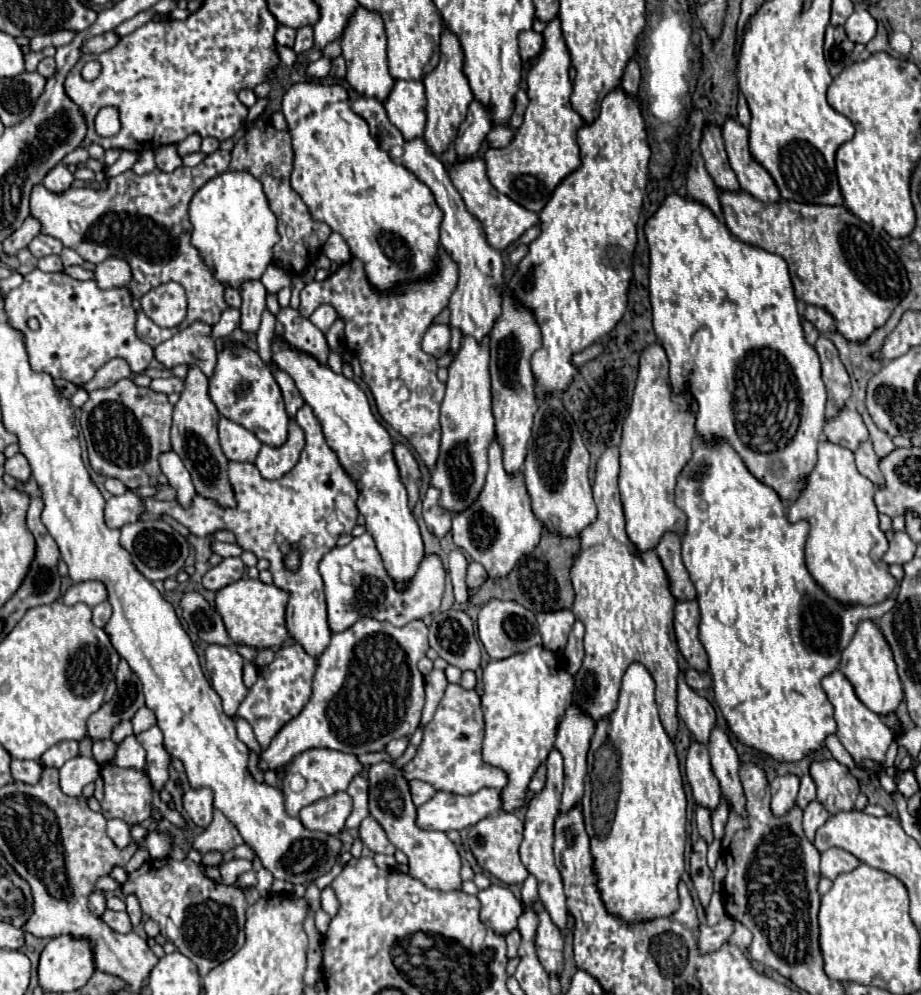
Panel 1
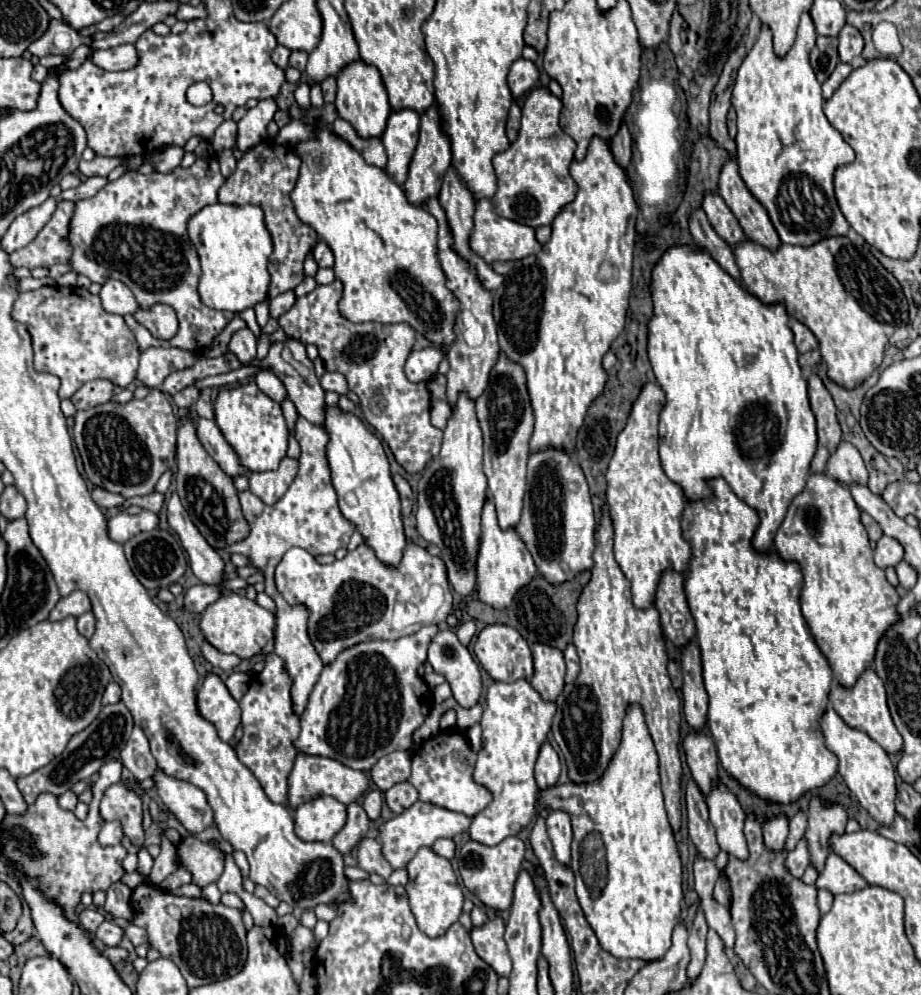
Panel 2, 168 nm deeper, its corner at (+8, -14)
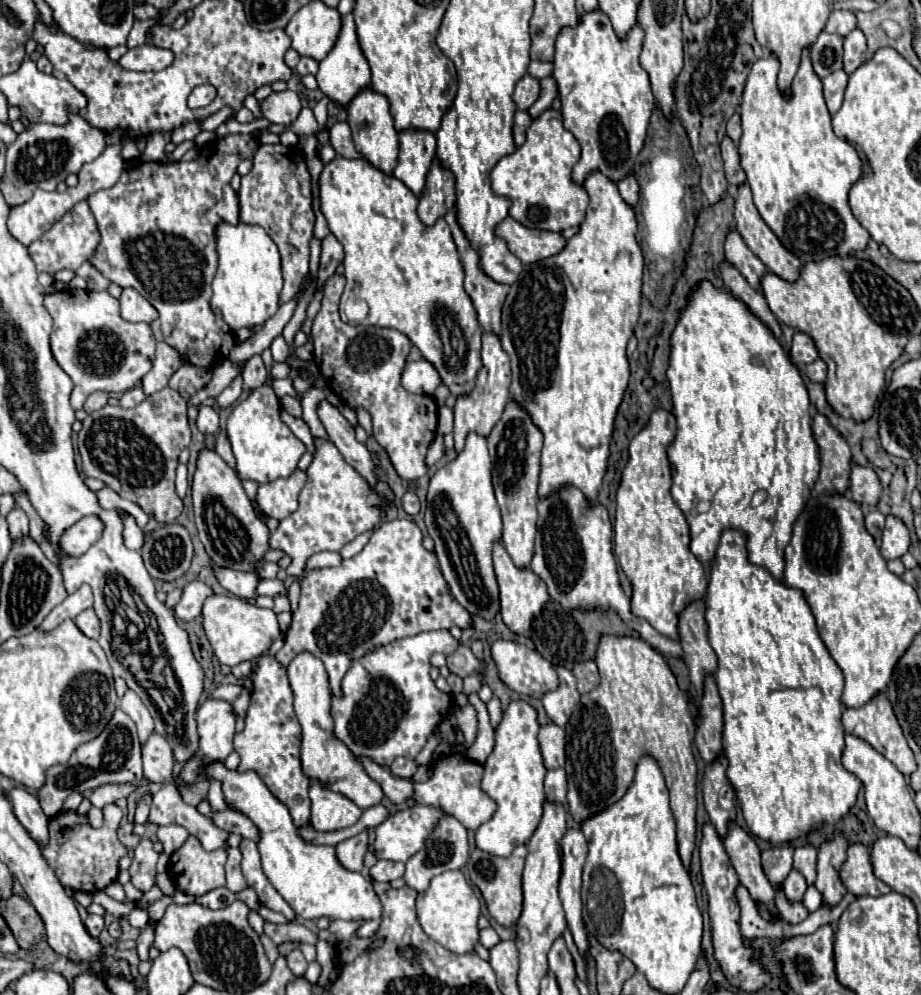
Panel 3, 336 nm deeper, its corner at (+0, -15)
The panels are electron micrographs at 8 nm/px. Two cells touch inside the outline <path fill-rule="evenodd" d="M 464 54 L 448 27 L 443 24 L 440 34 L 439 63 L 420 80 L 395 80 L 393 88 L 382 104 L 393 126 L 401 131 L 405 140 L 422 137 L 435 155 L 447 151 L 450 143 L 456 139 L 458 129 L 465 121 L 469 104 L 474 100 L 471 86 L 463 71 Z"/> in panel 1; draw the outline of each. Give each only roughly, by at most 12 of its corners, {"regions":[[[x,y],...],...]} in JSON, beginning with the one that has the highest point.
{"regions":[[[443,24],[423,78],[422,138],[447,151],[474,100],[459,40]],[[395,80],[382,104],[405,140],[423,137],[423,81]]]}

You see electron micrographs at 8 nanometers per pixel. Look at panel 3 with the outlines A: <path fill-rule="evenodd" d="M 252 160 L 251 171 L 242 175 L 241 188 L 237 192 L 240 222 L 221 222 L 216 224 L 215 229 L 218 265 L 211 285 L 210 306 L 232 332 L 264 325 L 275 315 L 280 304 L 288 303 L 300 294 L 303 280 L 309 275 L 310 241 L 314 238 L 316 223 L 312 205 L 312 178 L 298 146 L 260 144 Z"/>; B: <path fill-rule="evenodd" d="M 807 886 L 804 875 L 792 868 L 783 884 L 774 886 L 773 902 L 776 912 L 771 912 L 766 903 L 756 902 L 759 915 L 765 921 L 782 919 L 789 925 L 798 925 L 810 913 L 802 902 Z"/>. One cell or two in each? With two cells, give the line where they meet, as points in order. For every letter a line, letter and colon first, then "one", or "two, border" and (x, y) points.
A: two, border (240, 222), (258, 224), (278, 249), (283, 282), (278, 295), (279, 304)
B: two, border (782, 885), (782, 891), (789, 899), (801, 901)

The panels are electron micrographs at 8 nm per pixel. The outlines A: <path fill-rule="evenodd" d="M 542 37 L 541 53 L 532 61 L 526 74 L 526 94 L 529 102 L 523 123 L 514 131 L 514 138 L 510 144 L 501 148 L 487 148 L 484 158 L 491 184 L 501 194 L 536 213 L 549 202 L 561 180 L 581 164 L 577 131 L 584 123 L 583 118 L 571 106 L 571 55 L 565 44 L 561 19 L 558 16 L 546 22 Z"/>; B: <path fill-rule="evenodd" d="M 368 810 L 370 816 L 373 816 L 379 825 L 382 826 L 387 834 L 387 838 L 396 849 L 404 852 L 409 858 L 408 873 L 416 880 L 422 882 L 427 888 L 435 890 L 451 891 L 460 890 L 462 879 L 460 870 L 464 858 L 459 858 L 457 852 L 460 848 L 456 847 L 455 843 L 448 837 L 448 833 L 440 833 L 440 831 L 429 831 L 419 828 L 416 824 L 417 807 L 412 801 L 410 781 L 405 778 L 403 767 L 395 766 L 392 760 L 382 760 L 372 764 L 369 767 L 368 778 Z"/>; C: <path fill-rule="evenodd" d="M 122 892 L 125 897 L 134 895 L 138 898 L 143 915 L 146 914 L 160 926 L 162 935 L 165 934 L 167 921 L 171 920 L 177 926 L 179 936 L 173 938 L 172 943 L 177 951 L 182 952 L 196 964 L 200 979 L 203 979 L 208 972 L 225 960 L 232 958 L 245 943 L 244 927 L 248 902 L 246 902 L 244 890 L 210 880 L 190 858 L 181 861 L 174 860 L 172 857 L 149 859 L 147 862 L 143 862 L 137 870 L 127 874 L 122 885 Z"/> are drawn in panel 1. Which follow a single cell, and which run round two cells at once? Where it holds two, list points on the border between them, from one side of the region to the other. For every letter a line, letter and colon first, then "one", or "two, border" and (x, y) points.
A: one
B: one
C: one

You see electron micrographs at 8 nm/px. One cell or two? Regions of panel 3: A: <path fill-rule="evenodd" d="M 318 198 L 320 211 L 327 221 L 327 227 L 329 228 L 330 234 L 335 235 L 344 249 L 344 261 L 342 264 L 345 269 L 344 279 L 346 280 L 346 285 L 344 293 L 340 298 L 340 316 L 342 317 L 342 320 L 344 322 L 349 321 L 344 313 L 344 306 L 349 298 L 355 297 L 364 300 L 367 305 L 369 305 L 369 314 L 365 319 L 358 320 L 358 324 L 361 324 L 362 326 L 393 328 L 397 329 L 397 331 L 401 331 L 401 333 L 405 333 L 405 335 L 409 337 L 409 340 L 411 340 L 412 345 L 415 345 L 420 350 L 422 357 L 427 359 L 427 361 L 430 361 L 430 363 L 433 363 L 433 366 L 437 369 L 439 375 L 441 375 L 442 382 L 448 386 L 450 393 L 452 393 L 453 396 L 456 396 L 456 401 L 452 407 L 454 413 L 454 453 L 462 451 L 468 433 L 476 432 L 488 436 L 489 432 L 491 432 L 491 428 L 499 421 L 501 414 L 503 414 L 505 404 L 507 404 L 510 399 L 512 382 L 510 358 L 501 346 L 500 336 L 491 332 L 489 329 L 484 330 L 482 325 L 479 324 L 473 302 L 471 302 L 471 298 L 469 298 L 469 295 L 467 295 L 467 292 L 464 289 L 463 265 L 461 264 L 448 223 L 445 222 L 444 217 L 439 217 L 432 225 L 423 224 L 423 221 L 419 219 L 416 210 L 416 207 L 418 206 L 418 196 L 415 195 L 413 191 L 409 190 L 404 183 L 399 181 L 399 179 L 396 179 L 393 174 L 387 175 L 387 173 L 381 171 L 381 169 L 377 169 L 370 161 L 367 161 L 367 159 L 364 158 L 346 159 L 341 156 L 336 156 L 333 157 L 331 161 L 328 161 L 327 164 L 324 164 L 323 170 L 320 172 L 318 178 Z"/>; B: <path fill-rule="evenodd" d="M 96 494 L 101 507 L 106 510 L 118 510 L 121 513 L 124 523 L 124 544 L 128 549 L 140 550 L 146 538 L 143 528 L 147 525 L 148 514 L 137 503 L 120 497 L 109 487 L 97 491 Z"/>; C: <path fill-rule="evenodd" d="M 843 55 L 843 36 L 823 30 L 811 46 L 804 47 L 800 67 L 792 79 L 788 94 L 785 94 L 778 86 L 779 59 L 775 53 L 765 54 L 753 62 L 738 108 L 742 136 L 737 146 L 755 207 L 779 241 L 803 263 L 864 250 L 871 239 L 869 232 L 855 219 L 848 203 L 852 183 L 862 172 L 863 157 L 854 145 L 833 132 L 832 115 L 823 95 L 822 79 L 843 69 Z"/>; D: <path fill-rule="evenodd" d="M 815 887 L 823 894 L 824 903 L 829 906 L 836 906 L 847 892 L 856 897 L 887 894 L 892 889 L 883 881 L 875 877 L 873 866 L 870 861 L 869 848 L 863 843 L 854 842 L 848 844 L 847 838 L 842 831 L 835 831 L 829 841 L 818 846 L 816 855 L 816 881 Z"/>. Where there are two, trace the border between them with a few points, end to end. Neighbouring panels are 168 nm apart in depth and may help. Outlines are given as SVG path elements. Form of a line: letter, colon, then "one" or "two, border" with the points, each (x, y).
A: two, border (484, 330), (479, 335), (481, 366), (475, 372), (473, 385), (468, 392), (456, 396)
B: two, border (121, 513), (124, 511), (130, 514), (142, 528)
C: two, border (810, 46), (809, 57), (812, 68), (821, 80)
D: two, border (848, 844), (845, 850), (845, 859), (838, 871), (842, 885), (848, 891)

